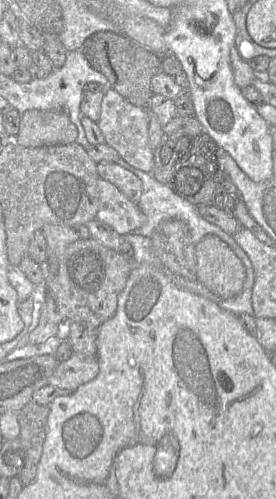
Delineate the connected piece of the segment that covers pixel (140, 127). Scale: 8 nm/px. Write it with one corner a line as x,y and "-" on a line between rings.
108,89
102,99
97,121
105,143
114,148
129,165
146,173
152,173
154,168
154,156
148,135
149,118
147,109
131,104
114,89

